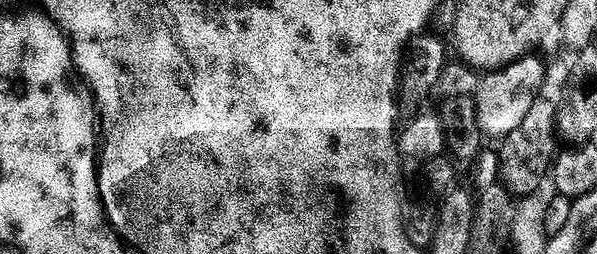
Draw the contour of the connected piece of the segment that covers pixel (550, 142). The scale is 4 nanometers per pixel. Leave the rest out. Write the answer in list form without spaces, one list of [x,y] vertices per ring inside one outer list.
[[[538,98],[526,110],[526,118],[508,136],[503,137],[501,148],[498,148],[499,179],[513,197],[528,196],[549,175],[552,161],[557,155],[558,137],[556,135],[557,101]]]

